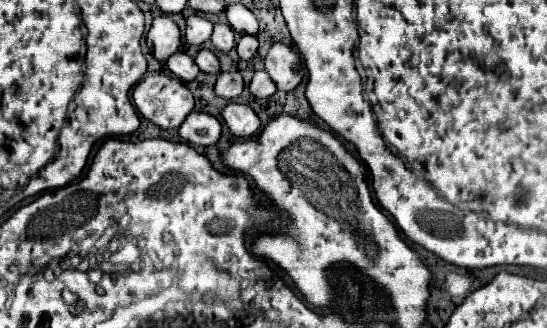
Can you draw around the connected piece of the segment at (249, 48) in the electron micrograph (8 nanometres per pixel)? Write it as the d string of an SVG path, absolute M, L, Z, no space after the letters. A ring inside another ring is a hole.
M247 34L241 36L237 46L235 46L235 50L237 50L241 60L247 60L247 62L253 60L257 56L257 38L255 36L247 36Z

